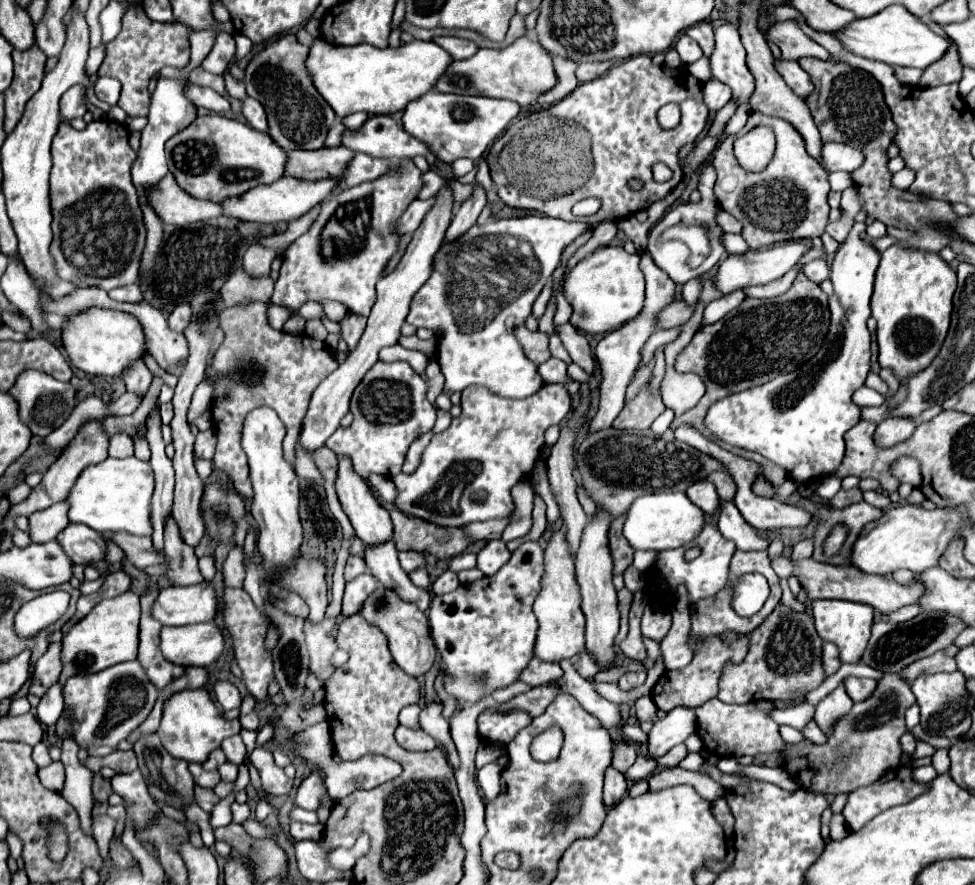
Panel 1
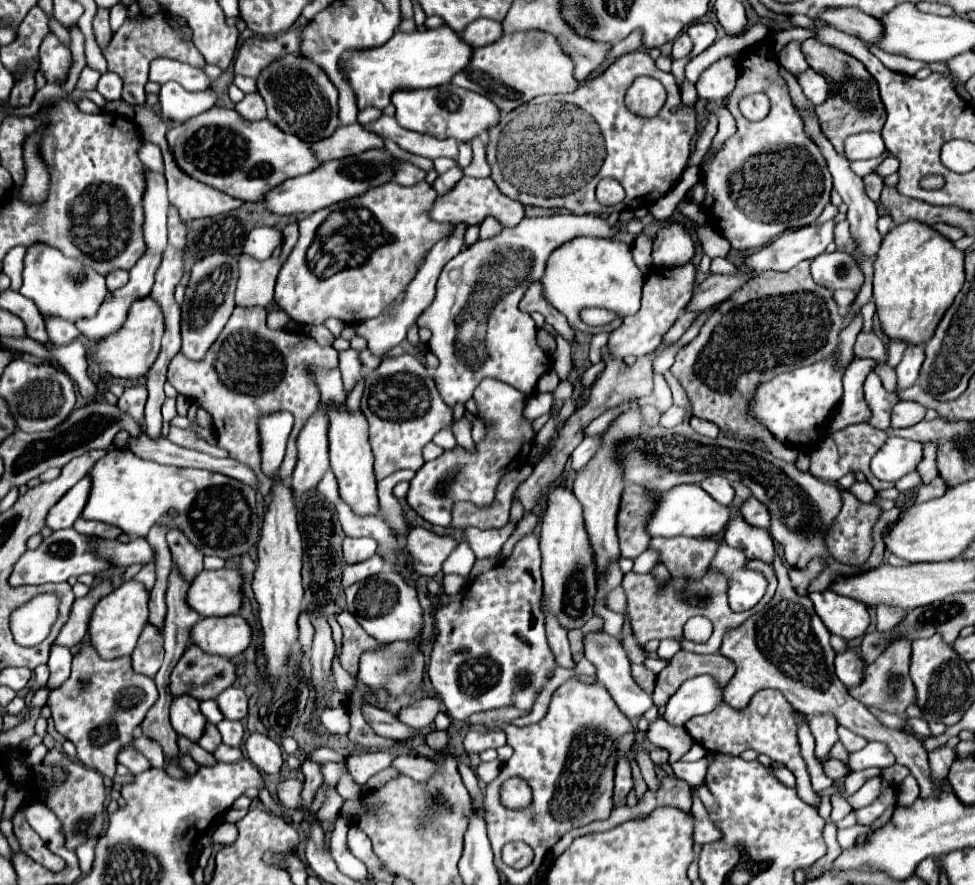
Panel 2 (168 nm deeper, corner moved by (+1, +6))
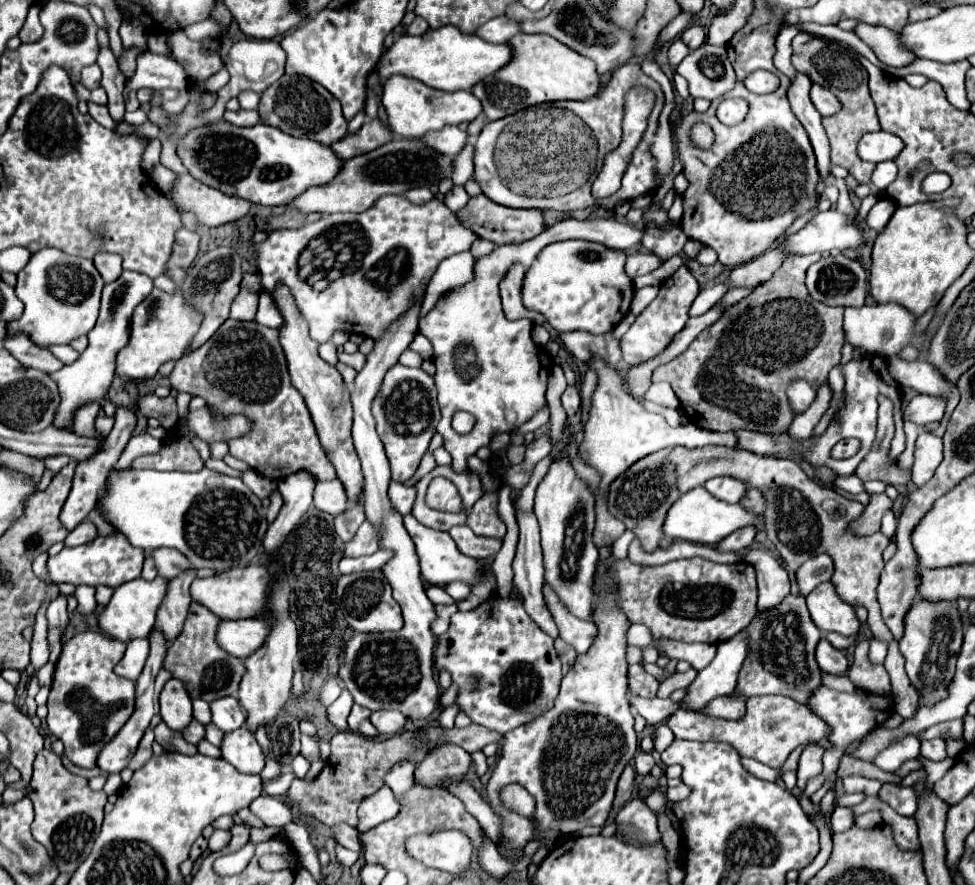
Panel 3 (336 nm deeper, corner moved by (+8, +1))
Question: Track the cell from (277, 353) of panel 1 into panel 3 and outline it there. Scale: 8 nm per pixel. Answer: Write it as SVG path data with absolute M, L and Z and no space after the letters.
M226 321L226 331L216 331L202 347L190 351L180 363L176 363L174 371L170 373L170 385L176 391L192 393L194 397L204 397L206 403L218 413L244 413L248 415L254 425L252 431L240 439L232 439L230 455L236 459L246 461L252 469L262 473L268 479L284 479L286 475L294 471L308 471L318 481L330 481L336 479L336 471L324 451L324 447L318 441L312 417L306 409L306 403L298 391L294 391L286 367L284 351L278 343L278 331L258 325L256 321Z

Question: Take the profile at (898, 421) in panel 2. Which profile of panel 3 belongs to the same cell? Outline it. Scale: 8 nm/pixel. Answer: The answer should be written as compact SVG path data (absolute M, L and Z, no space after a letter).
M920 393L910 401L910 405L904 413L904 419L910 419L918 425L926 425L932 421L942 421L944 415L946 415L946 401L944 399Z

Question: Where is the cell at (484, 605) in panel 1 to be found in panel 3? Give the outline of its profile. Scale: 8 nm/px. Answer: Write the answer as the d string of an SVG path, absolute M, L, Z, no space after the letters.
M494 593L488 601L476 607L476 611L454 613L448 633L438 637L434 659L436 669L448 669L452 673L452 681L460 687L456 703L460 703L462 711L472 719L472 723L482 725L500 735L512 731L518 725L530 723L538 715L546 713L548 707L554 705L562 681L560 659L554 649L554 639L530 619L530 615L522 607L522 601L518 601L514 595L502 599Z

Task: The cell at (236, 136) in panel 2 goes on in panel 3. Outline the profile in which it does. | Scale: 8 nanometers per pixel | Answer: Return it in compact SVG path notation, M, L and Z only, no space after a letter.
M224 121L204 125L200 129L192 129L186 137L178 139L178 157L182 159L184 167L190 171L194 179L208 183L210 187L216 187L218 191L224 191L226 195L236 195L258 205L288 205L306 189L328 185L340 173L344 165L344 159L340 159L330 147L318 141L296 139L264 123L258 123L254 127L236 127Z

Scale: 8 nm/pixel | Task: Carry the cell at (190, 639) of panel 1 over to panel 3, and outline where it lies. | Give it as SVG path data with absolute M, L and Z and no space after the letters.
M236 619L222 621L216 639L230 655L246 659L264 645L268 635L270 623L266 619Z

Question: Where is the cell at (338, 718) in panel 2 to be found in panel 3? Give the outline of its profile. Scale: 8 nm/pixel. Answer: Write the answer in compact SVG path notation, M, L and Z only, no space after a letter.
M344 689L344 691L340 693L340 697L328 707L328 717L330 717L330 721L332 721L336 727L346 729L346 727L348 727L346 719L348 719L350 709L352 709L352 695Z

